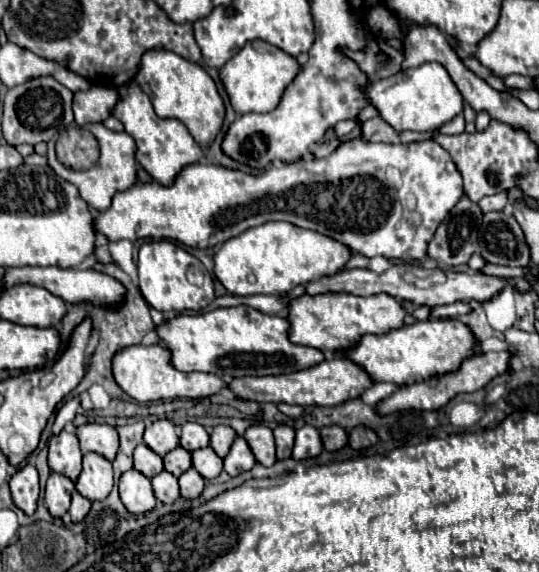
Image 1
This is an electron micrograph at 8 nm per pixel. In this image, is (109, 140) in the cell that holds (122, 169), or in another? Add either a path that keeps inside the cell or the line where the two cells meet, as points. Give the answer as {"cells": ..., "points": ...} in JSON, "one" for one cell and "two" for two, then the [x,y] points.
{"cells":"one","points":[[116,153]]}

